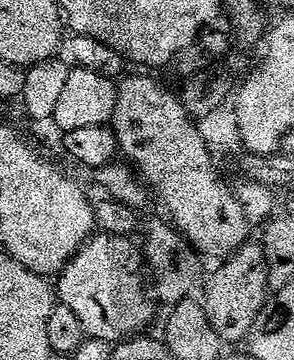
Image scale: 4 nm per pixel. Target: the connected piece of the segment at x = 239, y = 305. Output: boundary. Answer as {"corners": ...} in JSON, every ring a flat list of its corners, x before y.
{"corners":[[247,243,219,265,222,266,206,281,204,304,208,323,212,323,216,335,220,335,223,343,245,342,256,323,256,315,260,315,260,311,266,306,268,294,271,292,264,251,261,244]]}

